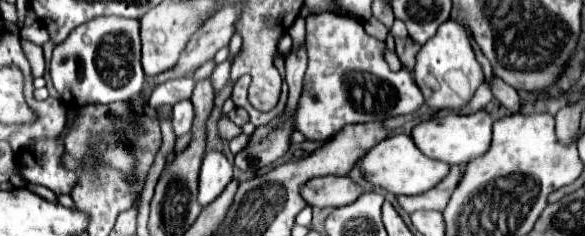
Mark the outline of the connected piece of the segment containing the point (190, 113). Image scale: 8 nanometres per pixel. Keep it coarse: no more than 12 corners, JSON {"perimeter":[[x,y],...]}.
{"perimeter":[[181,100],[173,106],[173,130],[183,136],[195,118],[193,104]]}

